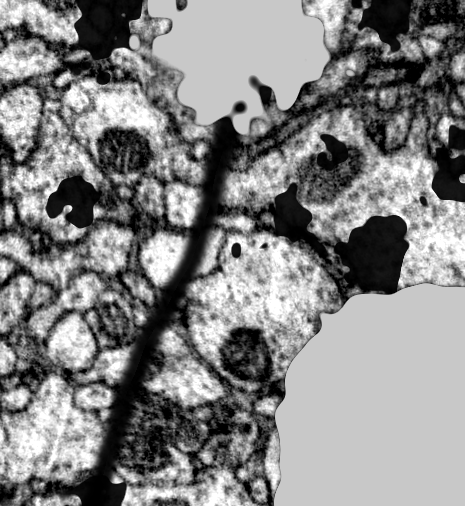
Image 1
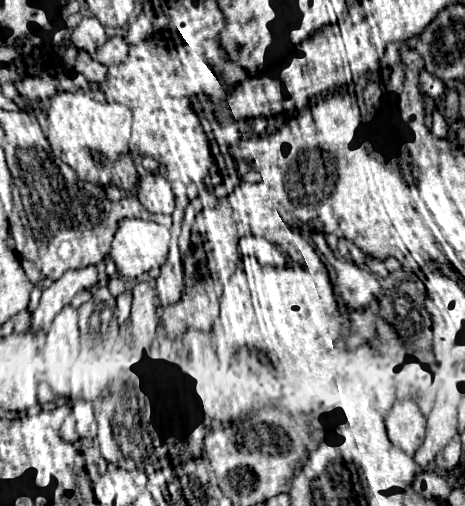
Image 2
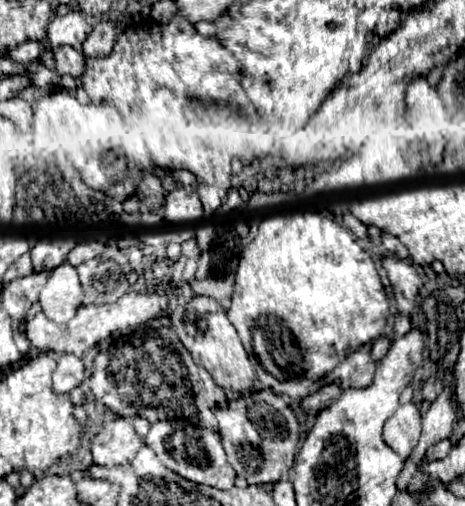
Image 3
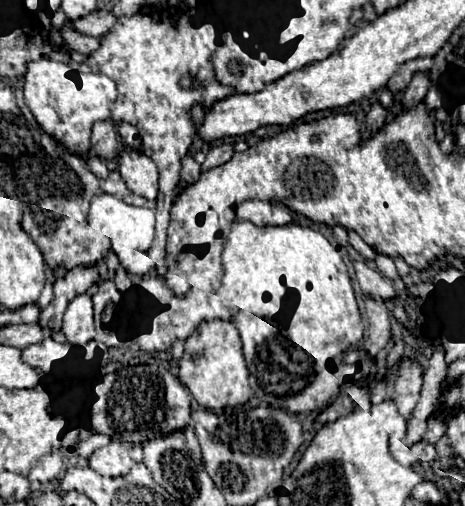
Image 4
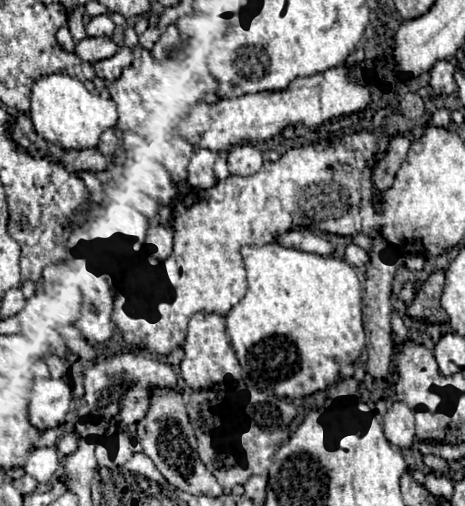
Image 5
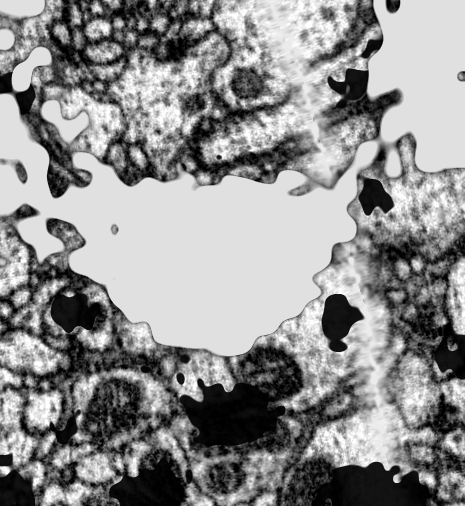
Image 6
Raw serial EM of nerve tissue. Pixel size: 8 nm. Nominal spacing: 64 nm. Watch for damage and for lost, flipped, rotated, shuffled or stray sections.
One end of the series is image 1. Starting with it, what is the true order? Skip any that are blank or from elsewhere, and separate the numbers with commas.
1, 3, 2, 4, 6, 5

